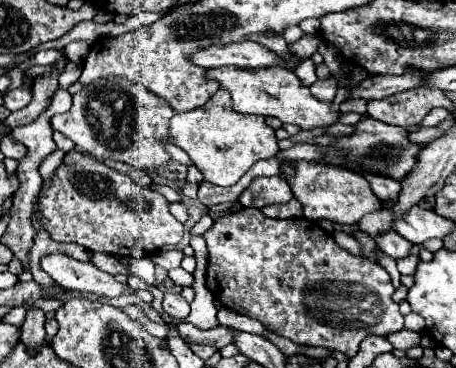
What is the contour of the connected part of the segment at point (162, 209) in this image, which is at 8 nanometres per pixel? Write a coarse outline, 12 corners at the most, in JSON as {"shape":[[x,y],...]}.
{"shape":[[71,151],[41,189],[55,241],[145,257],[183,237],[169,201]]}

